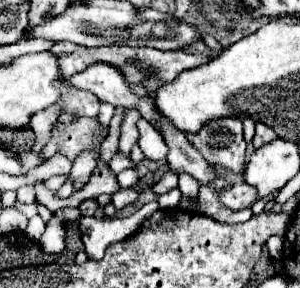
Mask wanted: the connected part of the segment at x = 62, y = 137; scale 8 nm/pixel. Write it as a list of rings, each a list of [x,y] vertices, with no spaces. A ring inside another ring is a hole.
[[[76,118],[70,124],[56,122],[50,140],[58,142],[58,154],[66,156],[68,160],[74,160],[78,152],[88,148],[96,138],[104,138],[106,132],[100,130],[96,118]]]

